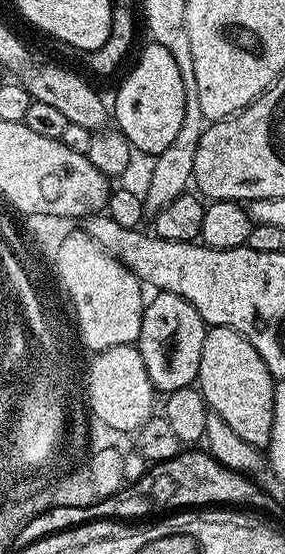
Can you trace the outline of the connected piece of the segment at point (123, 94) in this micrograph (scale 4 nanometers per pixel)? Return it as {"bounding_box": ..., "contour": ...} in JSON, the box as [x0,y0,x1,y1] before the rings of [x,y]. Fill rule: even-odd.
{"bounding_box":[114,43,186,158],"contour":[[[145,43],[136,65],[120,84],[114,104],[114,124],[132,144],[137,153],[145,152],[148,158],[158,157],[178,135],[186,113],[186,93],[182,70],[174,62],[174,54],[166,46]]]}

